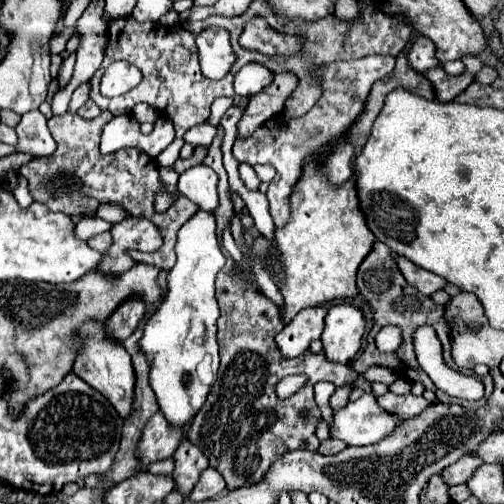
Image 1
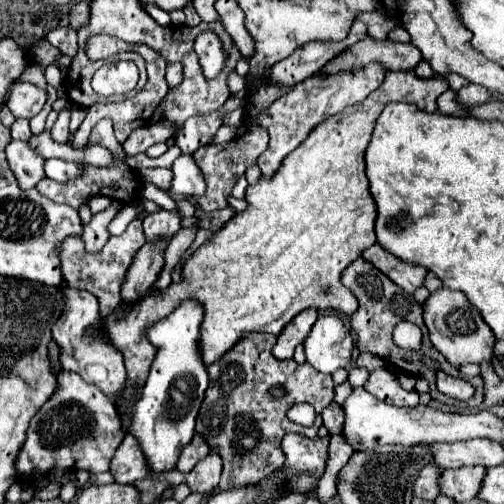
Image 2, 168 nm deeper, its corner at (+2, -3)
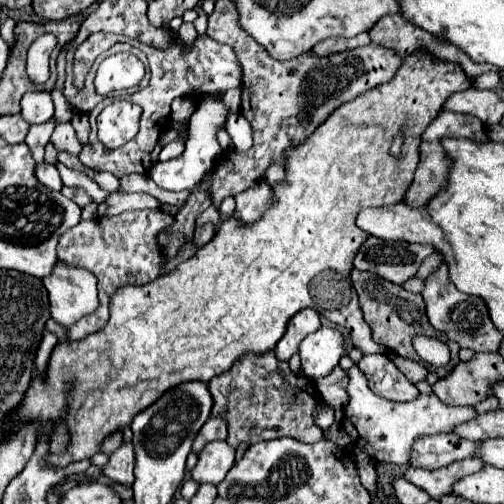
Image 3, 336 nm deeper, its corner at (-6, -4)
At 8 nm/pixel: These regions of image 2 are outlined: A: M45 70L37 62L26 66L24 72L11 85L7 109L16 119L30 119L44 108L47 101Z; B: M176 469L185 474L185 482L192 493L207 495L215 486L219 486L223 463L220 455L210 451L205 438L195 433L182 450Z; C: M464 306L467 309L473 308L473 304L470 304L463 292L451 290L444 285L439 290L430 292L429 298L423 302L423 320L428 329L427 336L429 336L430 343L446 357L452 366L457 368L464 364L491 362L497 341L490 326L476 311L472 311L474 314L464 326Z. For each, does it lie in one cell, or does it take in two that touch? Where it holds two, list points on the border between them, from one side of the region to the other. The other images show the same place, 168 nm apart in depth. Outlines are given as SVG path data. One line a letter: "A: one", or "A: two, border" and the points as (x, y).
A: two, border (16, 81), (30, 81), (45, 91)
B: two, border (210, 451), (197, 462), (185, 475)
C: one

